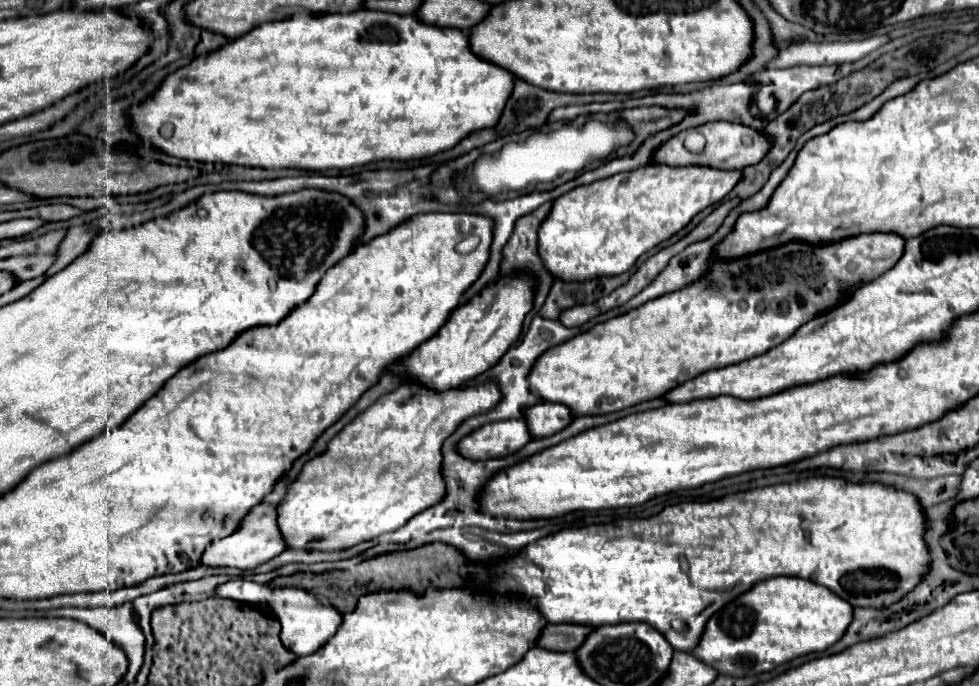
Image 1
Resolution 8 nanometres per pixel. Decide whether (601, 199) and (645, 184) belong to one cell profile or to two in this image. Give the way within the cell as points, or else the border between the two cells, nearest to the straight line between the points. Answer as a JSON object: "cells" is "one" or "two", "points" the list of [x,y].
{"cells":"one","points":[[614,209],[629,196]]}

